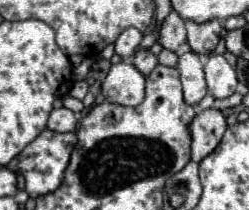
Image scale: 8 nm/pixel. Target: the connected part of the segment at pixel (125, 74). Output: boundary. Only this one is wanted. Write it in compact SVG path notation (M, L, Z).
M128 61L112 65L108 77L102 83L102 95L110 103L136 107L144 101L146 77Z

